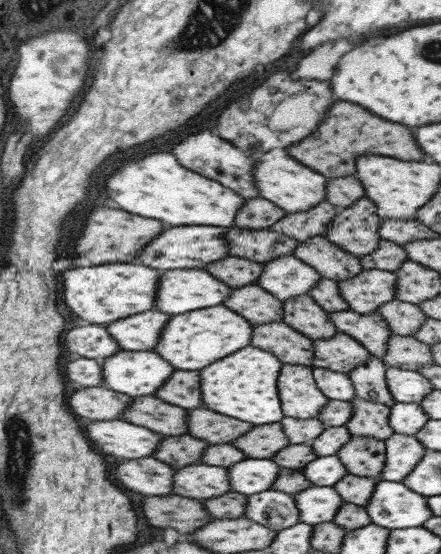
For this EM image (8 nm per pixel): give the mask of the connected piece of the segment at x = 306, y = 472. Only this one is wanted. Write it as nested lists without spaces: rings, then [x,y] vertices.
[[[336,455],[316,457],[301,469],[302,474],[314,486],[332,487],[347,473]]]

